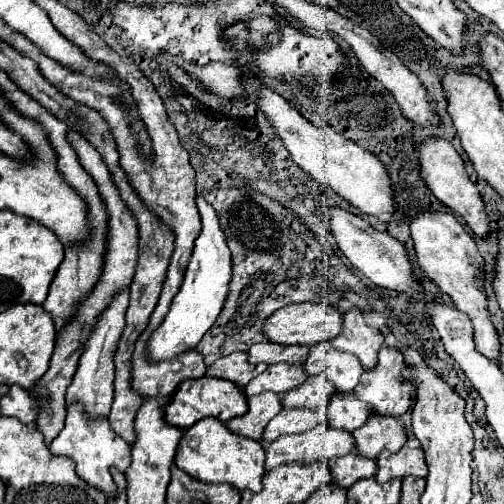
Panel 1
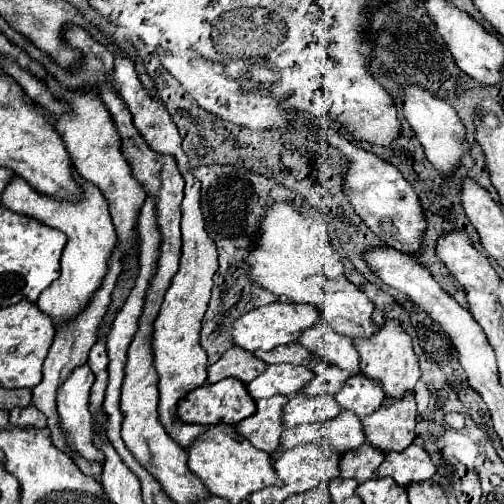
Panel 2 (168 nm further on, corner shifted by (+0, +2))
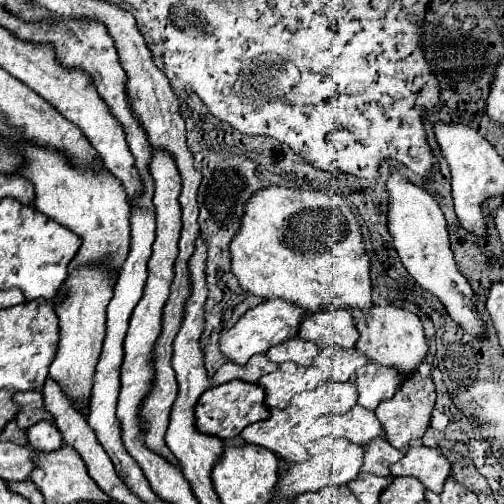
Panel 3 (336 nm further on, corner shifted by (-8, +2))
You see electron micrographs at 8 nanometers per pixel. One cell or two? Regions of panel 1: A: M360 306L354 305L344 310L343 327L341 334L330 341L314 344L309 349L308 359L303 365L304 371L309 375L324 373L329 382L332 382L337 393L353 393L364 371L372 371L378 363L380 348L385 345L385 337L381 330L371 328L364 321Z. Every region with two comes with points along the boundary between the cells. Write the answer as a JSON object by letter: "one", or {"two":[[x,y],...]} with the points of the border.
{"A":{"two":[[332,341],[331,344],[336,349],[351,352],[365,370]]}}

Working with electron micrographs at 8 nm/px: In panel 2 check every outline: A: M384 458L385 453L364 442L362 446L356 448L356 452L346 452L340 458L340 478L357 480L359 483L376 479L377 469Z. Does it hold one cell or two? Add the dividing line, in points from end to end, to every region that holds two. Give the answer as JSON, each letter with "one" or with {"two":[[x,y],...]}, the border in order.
{"A":"one"}

